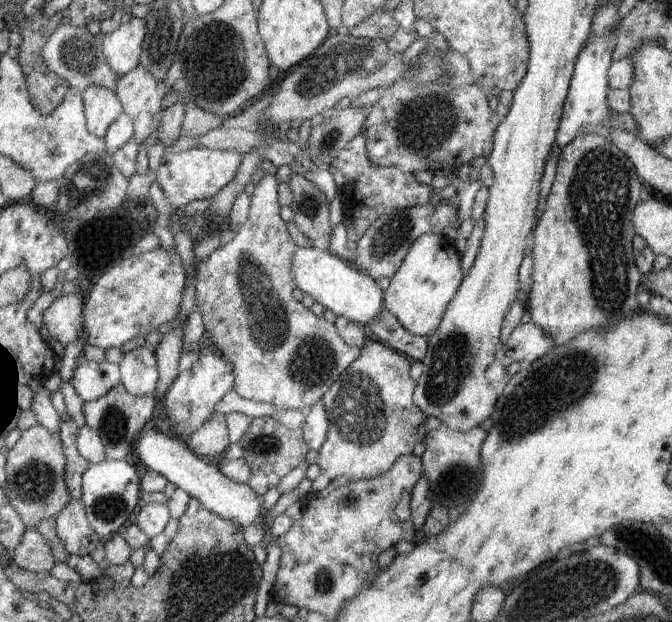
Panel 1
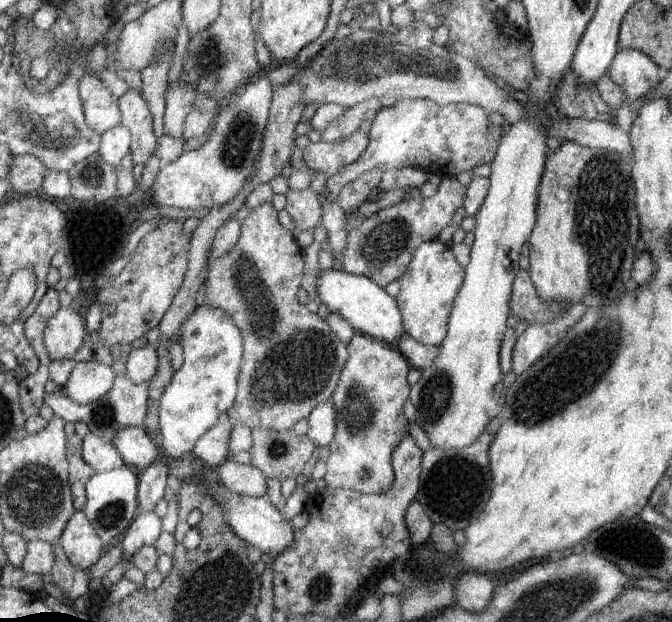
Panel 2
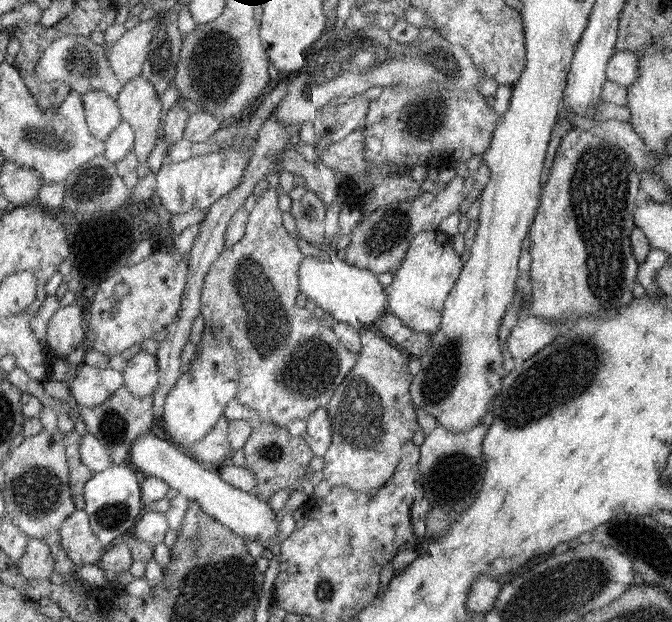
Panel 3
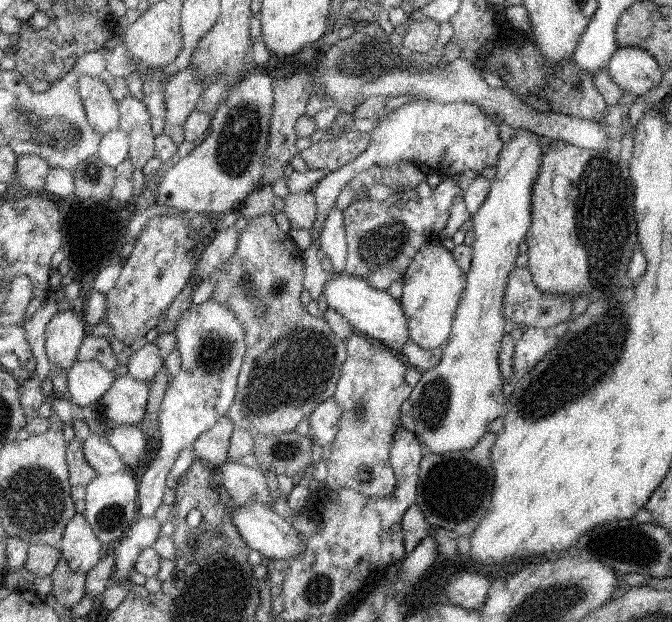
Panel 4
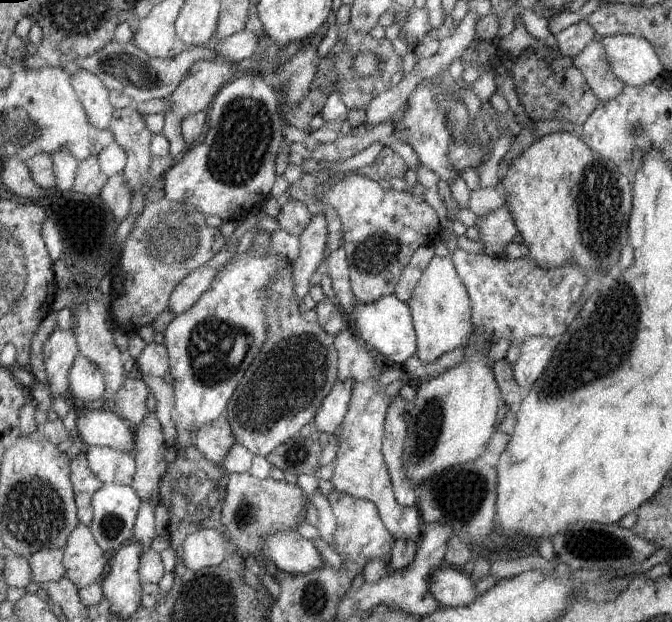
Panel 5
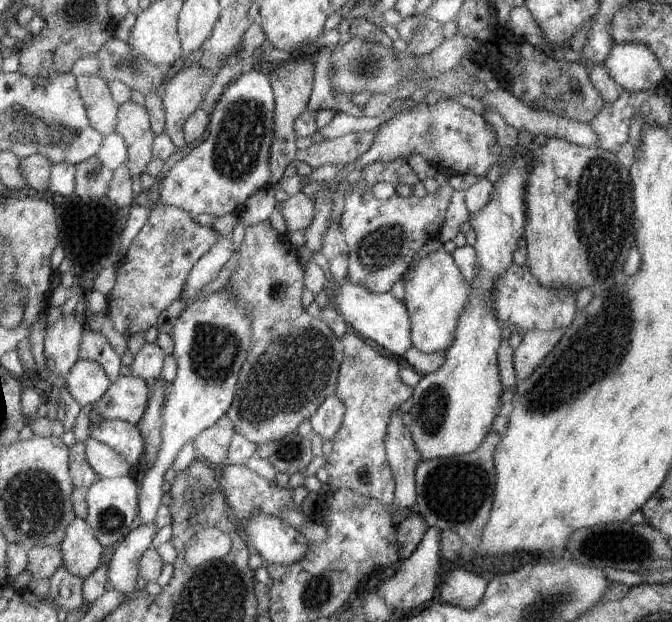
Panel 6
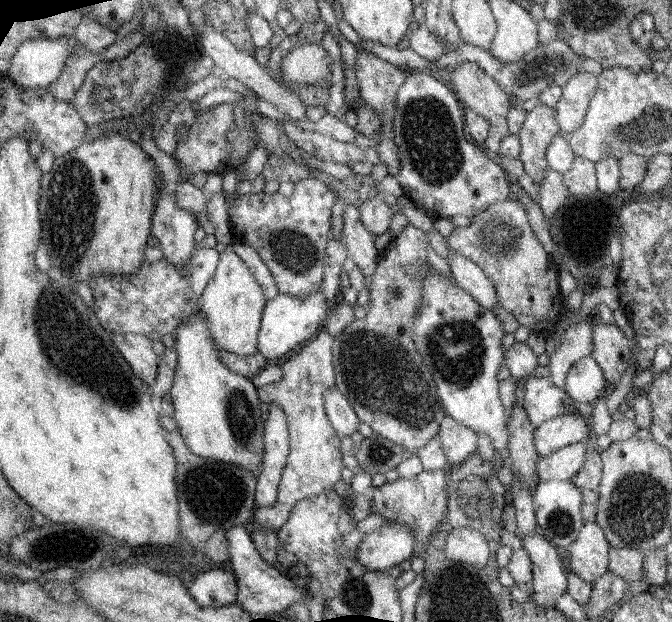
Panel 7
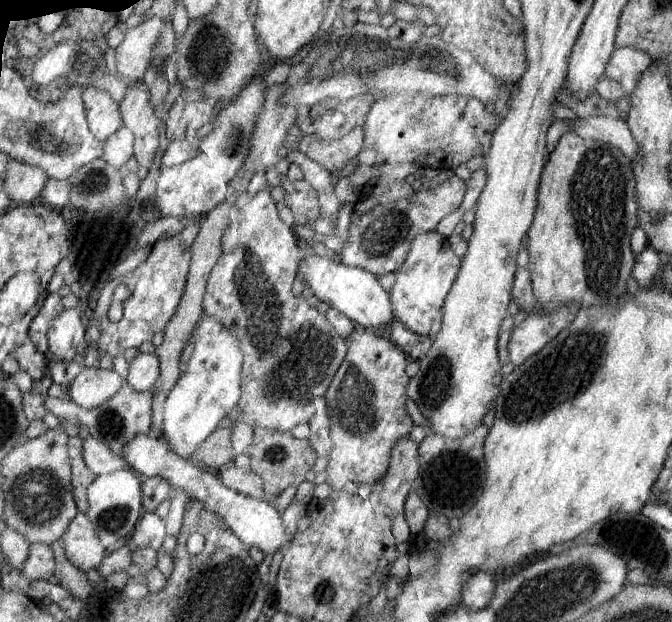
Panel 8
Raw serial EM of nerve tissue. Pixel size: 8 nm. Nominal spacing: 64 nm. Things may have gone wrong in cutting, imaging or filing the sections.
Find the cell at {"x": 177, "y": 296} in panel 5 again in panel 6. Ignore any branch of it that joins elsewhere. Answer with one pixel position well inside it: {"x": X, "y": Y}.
{"x": 204, "y": 273}

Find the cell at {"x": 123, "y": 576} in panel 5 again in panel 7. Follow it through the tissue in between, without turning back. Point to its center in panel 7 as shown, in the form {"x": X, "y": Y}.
{"x": 549, "y": 577}

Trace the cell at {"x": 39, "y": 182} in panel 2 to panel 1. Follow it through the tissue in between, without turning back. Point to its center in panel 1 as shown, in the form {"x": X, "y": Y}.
{"x": 17, "y": 184}

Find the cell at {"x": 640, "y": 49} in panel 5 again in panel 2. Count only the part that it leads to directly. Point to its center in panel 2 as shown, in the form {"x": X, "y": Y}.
{"x": 637, "y": 72}

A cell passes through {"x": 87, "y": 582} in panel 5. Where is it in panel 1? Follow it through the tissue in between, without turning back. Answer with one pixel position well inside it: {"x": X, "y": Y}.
{"x": 72, "y": 526}

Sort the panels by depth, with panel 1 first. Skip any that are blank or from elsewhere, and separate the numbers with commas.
1, 3, 8, 2, 4, 6, 7, 5

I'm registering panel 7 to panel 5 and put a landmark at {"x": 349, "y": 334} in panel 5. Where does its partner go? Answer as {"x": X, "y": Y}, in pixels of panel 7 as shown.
{"x": 322, "y": 334}

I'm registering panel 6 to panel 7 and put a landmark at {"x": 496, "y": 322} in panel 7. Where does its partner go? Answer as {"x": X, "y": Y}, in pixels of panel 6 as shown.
{"x": 175, "y": 322}

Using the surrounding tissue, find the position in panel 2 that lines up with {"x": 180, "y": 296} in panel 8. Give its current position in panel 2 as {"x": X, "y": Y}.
{"x": 177, "y": 290}

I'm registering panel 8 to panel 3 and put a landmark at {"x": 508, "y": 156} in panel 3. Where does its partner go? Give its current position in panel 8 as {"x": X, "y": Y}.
{"x": 507, "y": 156}

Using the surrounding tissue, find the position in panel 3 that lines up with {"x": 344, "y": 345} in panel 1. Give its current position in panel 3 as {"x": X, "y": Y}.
{"x": 346, "y": 351}

